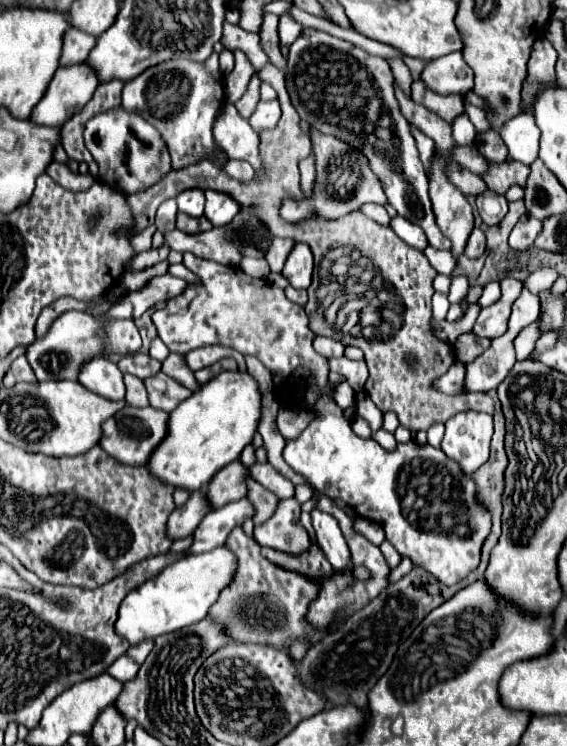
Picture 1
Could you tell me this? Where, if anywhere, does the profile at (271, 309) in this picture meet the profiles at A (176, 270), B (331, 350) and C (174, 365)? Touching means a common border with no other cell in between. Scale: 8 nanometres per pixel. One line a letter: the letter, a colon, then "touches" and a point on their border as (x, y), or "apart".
A: touches (192, 272)
B: touches (316, 350)
C: touches (177, 353)

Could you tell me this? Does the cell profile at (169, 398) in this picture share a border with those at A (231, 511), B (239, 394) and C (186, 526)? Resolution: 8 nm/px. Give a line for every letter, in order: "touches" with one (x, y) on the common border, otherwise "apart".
A: apart
B: touches (180, 403)
C: apart

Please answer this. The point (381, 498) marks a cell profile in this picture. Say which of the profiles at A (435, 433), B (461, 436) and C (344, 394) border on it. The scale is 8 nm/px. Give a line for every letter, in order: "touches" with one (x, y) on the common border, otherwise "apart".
A: touches (432, 445)
B: touches (455, 460)
C: touches (338, 405)

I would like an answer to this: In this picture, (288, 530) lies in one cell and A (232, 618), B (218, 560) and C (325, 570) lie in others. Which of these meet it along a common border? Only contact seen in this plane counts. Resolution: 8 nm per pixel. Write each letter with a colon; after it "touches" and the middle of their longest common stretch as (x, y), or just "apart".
A: touches (257, 542)
B: apart
C: touches (285, 552)

